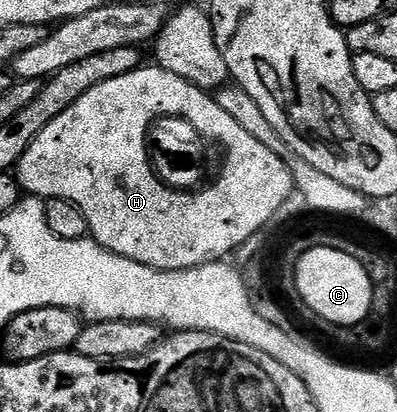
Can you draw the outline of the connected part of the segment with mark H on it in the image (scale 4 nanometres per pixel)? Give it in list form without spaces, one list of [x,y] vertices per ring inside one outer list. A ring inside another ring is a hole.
[[[141,67],[126,75],[118,75],[118,79],[106,79],[106,83],[98,83],[86,91],[82,99],[62,111],[62,115],[51,121],[36,136],[34,143],[30,143],[18,166],[18,180],[25,194],[75,203],[78,211],[86,215],[91,240],[104,249],[152,269],[195,269],[198,265],[219,262],[227,258],[224,257],[227,253],[228,256],[235,254],[239,245],[253,240],[260,233],[261,222],[276,209],[281,197],[293,196],[292,171],[285,158],[258,143],[250,131],[242,131],[238,122],[218,107],[209,90],[200,89],[165,69],[151,68]],[[155,113],[184,113],[184,117],[196,121],[204,133],[219,138],[227,162],[224,180],[199,196],[176,196],[157,185],[148,165],[144,165],[144,125],[148,125],[148,117]]]

